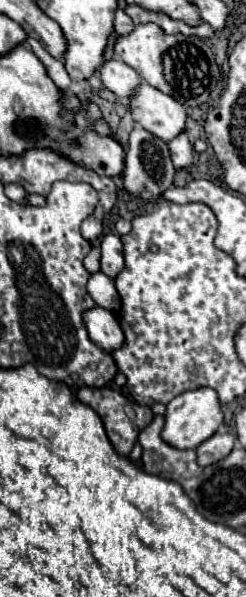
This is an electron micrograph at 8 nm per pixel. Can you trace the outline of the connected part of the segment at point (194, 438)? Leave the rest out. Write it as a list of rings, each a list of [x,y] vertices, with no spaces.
[[[200,387],[194,391],[184,391],[178,397],[174,397],[166,407],[166,425],[162,431],[162,439],[176,449],[196,449],[202,441],[210,439],[222,423],[224,413],[214,389]]]

